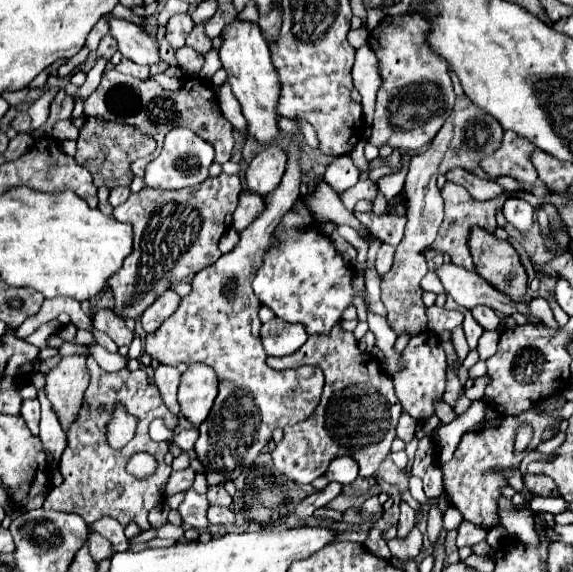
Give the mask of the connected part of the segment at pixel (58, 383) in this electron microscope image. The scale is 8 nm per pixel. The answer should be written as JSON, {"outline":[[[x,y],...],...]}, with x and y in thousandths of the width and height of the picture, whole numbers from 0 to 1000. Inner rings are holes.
{"outline":[[[110,622],[106,633],[82,654],[79,689],[89,703],[110,755],[120,752],[124,738],[138,727],[138,710],[145,710],[145,689],[131,689],[131,671],[117,671],[120,647],[127,647],[131,622]],[[124,636],[124,643],[120,643]]]}

